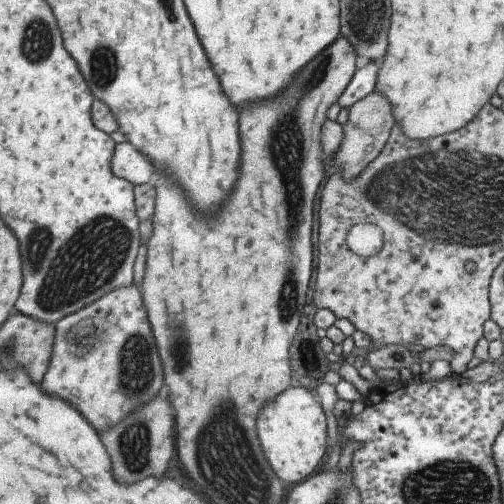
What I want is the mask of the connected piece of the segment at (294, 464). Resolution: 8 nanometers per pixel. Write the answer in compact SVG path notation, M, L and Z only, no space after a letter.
M289 387L257 416L257 438L267 464L288 487L307 478L325 452L326 418L313 391L305 387Z

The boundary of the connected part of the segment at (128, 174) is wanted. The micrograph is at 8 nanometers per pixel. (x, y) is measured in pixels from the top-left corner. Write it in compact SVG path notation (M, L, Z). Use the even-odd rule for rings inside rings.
M126 143L115 144L110 156L110 169L113 174L117 174L117 178L123 178L133 185L152 182L155 172L152 164L138 152L138 149L131 148Z

